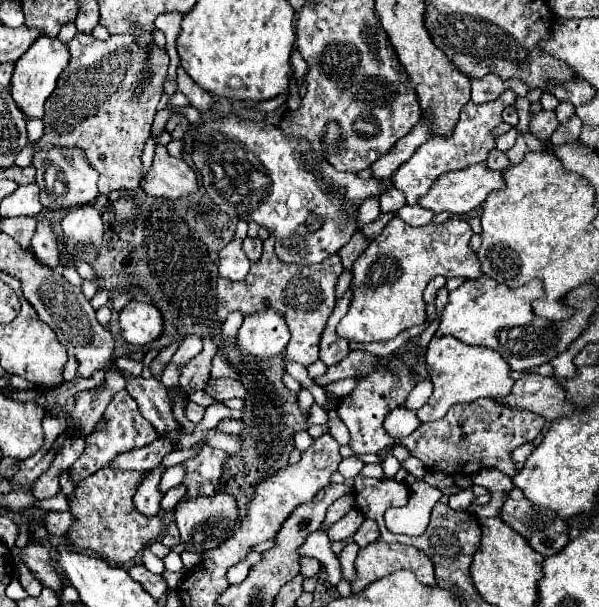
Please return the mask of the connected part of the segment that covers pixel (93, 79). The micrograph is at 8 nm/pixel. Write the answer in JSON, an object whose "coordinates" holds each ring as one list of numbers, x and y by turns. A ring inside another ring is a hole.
{"coordinates":[[76,33,68,43,68,51,70,63,58,77,58,85,46,101,46,115,42,119,44,135,36,145,26,145,20,151,16,165,30,165,36,147,80,147,86,151,90,165,100,173,100,193,138,189,142,179,140,157,162,99,162,83,168,69,166,51,154,43,150,45,150,53,142,55,142,49,134,45,132,35,112,35,108,41,98,41,88,33],[146,61,150,61,150,85,140,89,140,95,134,97,134,81,138,81,138,73,142,73]]}

